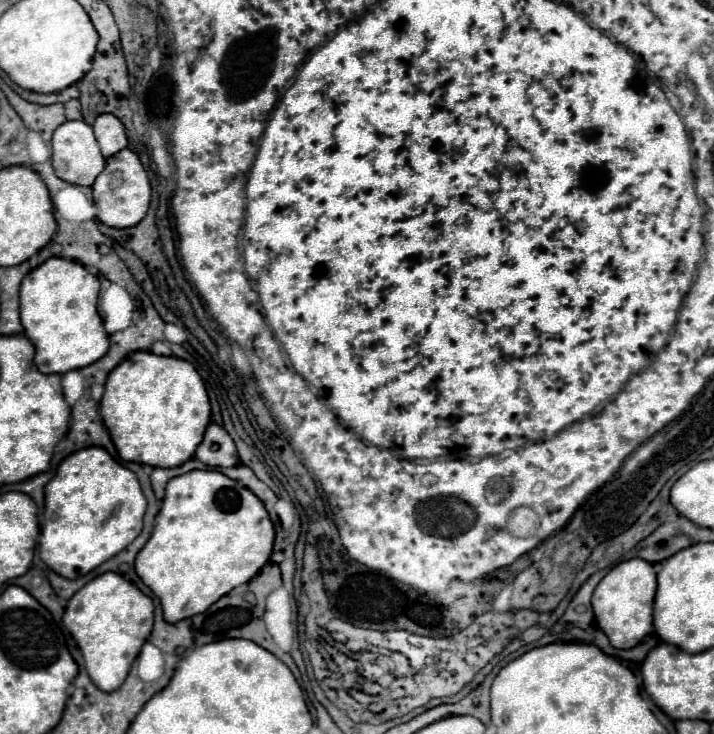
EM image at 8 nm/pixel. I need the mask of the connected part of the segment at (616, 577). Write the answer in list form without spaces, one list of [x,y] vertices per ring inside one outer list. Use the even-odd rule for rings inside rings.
[[[640,558],[616,564],[596,586],[592,610],[598,628],[608,636],[614,648],[634,648],[652,632],[652,602],[656,594],[656,570]]]

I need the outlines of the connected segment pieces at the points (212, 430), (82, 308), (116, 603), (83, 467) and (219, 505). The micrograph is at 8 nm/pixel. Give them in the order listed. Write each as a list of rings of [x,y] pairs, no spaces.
[[[218,424],[208,426],[204,440],[196,450],[196,458],[206,466],[216,466],[216,468],[228,468],[238,464],[236,444],[230,438],[230,434]]]
[[[48,258],[28,272],[20,284],[20,318],[24,334],[36,348],[34,364],[44,374],[64,374],[94,364],[108,352],[108,334],[98,314],[100,282],[86,266],[66,260]]]
[[[116,572],[96,576],[68,600],[64,626],[74,636],[96,688],[114,692],[122,686],[132,662],[152,632],[152,614],[152,600]]]
[[[104,448],[70,454],[46,484],[46,506],[38,542],[42,562],[56,574],[74,580],[124,550],[140,532],[146,498],[132,470],[118,464]]]
[[[192,470],[166,484],[166,496],[146,546],[136,554],[136,574],[160,598],[164,620],[176,624],[206,612],[240,584],[250,582],[268,562],[274,524],[260,502],[240,482],[216,470]]]

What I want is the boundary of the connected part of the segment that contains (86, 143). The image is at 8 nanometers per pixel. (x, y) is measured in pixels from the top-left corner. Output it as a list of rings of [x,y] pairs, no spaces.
[[[72,120],[72,122],[60,124],[54,130],[54,136],[52,136],[52,148],[54,148],[52,166],[56,170],[56,176],[62,178],[62,180],[66,180],[66,182],[70,182],[70,184],[92,186],[94,180],[96,180],[96,176],[106,166],[106,158],[100,154],[98,142],[94,138],[94,130],[84,120]]]

